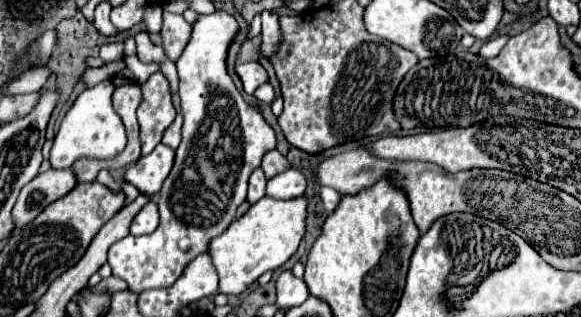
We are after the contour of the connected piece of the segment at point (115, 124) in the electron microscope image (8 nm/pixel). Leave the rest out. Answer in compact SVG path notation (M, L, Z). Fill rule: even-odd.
M101 82L93 88L83 90L77 96L73 106L61 120L59 132L55 134L49 158L53 168L69 168L77 158L115 158L117 154L121 154L121 150L127 144L127 134L119 114L113 110L111 94L113 94L113 84Z

